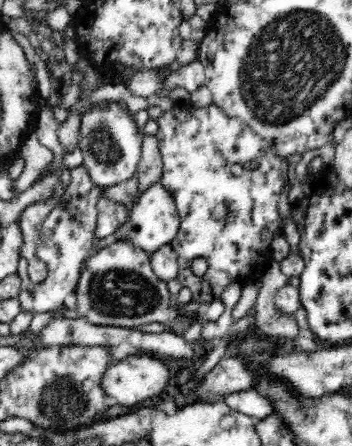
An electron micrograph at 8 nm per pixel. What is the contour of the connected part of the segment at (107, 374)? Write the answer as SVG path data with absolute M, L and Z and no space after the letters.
M140 352L106 366L100 386L109 402L134 405L160 394L166 383L166 365Z

